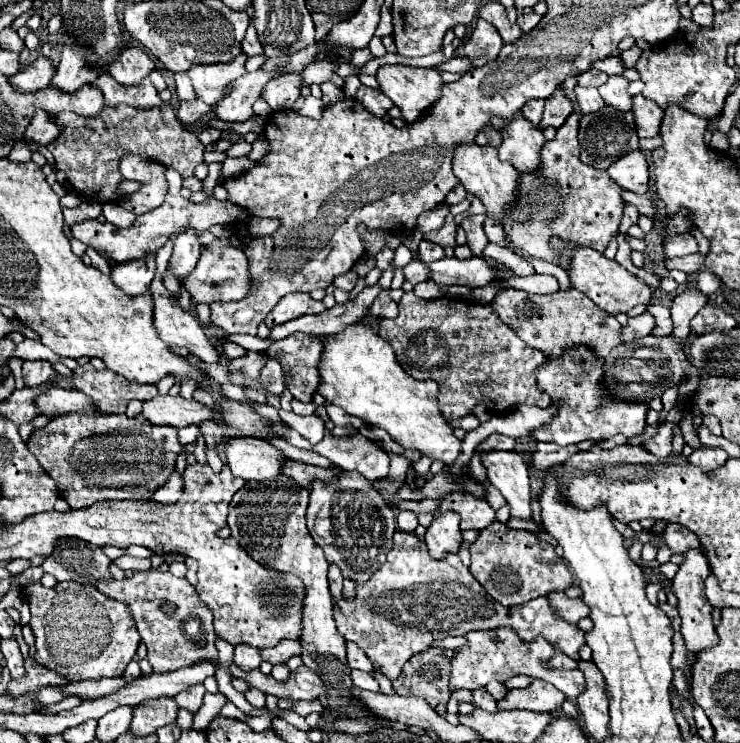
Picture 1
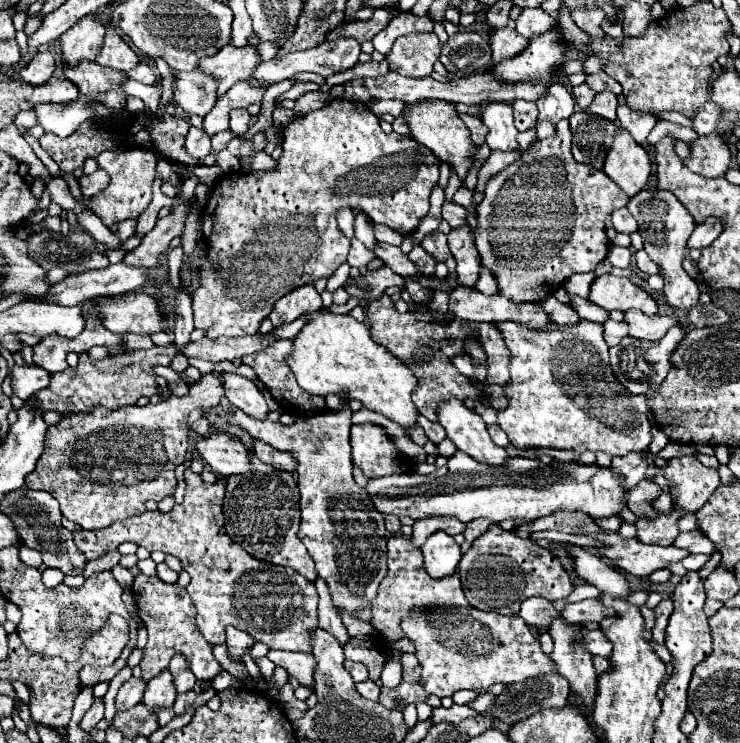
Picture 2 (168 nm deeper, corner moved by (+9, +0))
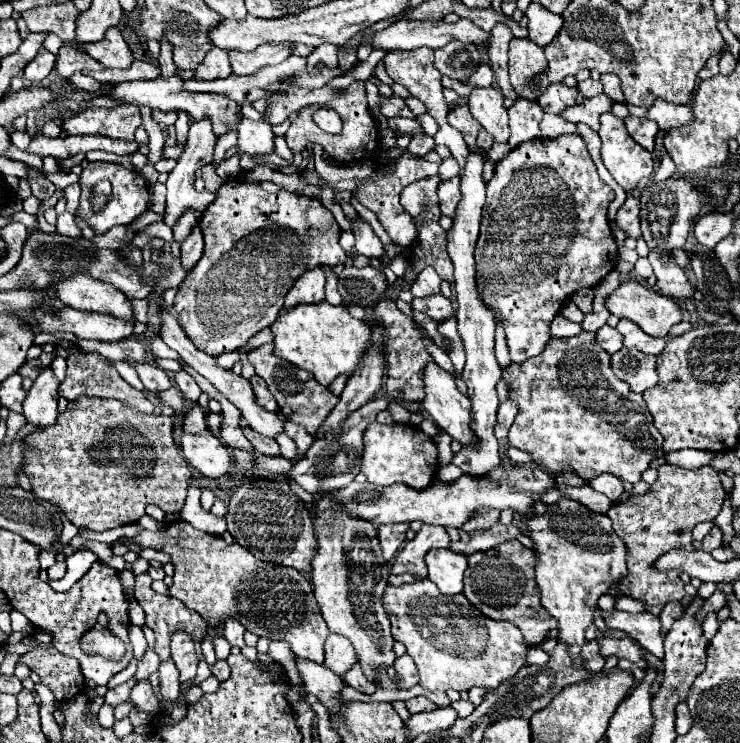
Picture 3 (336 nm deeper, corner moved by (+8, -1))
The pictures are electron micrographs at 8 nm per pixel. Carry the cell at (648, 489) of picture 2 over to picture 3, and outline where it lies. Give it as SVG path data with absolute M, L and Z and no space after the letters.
M581 332L573 338L551 336L541 356L519 364L511 362L503 370L503 380L509 384L509 400L519 406L509 430L511 446L529 452L533 460L551 474L569 466L587 480L593 480L601 472L613 472L625 482L641 482L641 474L649 462L663 454L663 436L657 432L643 396L631 392L623 380L613 376L611 356L599 348L593 332Z

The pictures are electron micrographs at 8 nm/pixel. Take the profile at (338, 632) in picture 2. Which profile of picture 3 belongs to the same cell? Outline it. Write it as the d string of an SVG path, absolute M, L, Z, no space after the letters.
M331 632L325 640L325 666L337 674L345 674L357 662L353 644L349 638Z

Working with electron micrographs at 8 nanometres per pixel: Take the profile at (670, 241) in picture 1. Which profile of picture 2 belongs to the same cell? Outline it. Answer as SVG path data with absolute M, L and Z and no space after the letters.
M718 217L706 219L704 223L696 225L692 237L688 239L688 249L704 249L704 247L708 247L722 231L724 231L724 223Z

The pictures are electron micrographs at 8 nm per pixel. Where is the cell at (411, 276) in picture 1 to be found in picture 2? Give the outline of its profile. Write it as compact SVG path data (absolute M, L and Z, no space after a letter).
M380 267L376 271L366 271L356 279L348 279L342 287L350 297L358 297L362 305L368 301L378 299L388 287L400 287L404 285L404 277L396 275L388 267Z

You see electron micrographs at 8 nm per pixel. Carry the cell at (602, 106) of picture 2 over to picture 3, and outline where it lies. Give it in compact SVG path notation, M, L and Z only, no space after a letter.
M601 94L575 104L573 108L565 110L561 116L569 122L583 122L593 130L599 130L599 116L605 112L611 112L611 108L613 108L613 100L607 94Z

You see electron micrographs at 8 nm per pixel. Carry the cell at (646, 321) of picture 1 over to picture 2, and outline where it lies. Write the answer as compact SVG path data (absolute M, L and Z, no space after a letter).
M606 319L606 323L604 323L604 339L606 339L606 343L610 347L618 345L626 335L628 335L628 325L624 321L616 323L612 319Z

